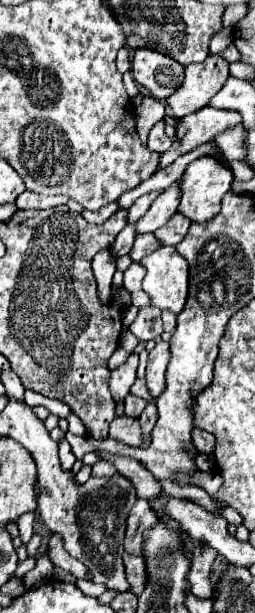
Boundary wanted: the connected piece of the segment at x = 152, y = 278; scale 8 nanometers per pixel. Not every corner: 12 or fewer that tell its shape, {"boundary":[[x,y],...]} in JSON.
{"boundary":[[175,247],[141,259],[151,305],[181,313],[189,265]]}

